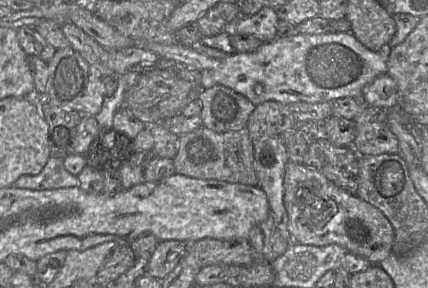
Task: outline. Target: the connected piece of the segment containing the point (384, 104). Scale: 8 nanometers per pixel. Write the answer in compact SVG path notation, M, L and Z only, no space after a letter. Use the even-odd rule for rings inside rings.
M388 73L381 74L362 89L360 99L365 106L389 111L397 106L397 83Z

